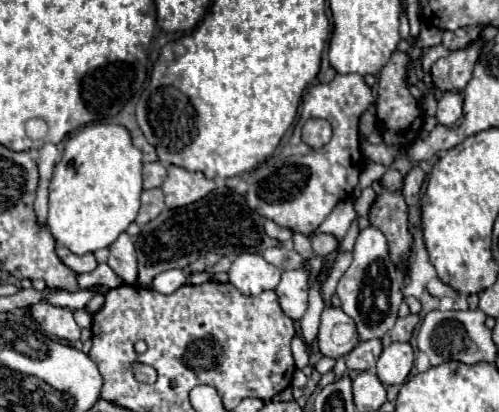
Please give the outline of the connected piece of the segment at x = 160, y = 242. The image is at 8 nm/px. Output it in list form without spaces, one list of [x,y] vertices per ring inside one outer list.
[[[220,185],[204,199],[178,207],[166,209],[156,219],[146,223],[136,239],[138,255],[138,285],[148,285],[154,275],[168,269],[184,269],[194,263],[200,255],[212,251],[218,255],[240,255],[240,253],[262,253],[268,247],[278,245],[268,239],[262,227],[262,217],[246,205],[244,195]]]

